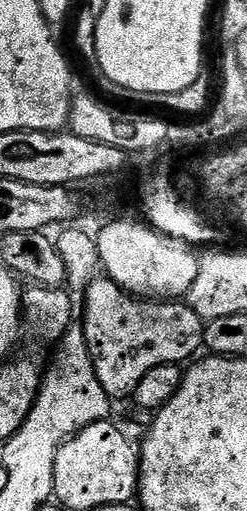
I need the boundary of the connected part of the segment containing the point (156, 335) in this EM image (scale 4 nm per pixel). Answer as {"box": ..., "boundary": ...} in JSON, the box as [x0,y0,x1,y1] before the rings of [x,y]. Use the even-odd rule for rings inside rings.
{"box":[85,278,206,398],"boundary":[[[94,278],[89,281],[85,292],[85,337],[87,346],[93,355],[93,365],[99,374],[99,382],[103,382],[103,390],[107,390],[110,398],[128,397],[143,379],[143,374],[155,370],[155,366],[164,364],[181,364],[188,356],[196,357],[205,343],[206,321],[185,302],[150,302],[138,298],[108,278]]]}

